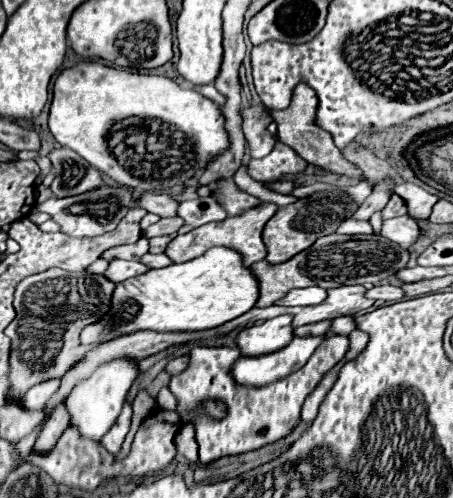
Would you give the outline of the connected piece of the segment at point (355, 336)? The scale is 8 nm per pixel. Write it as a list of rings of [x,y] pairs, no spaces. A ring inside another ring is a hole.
[[[352,330],[352,332],[348,334],[348,340],[350,340],[350,348],[348,348],[348,350],[354,350],[354,354],[352,354],[352,358],[354,358],[354,356],[360,354],[360,350],[364,348],[362,344],[368,342],[368,336],[366,336],[364,332],[360,332],[360,330]]]

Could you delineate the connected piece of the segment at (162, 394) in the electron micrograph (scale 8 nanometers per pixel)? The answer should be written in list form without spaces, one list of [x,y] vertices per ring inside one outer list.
[[[164,387],[157,395],[157,403],[161,409],[176,411],[177,400],[168,387]]]

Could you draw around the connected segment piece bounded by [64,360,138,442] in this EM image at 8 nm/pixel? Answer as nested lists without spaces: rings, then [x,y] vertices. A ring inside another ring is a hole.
[[[112,360],[112,364],[102,364],[88,380],[80,382],[70,396],[66,398],[66,408],[70,414],[70,426],[78,428],[82,438],[90,438],[94,442],[100,442],[104,438],[104,432],[112,428],[116,422],[122,404],[126,400],[126,394],[138,376],[136,362],[134,360]]]

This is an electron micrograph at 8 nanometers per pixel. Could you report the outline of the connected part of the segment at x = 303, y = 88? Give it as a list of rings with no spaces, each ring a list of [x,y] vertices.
[[[298,84],[296,90],[294,90],[294,96],[292,96],[292,104],[284,110],[272,110],[270,116],[272,120],[278,124],[278,138],[296,148],[296,152],[300,152],[302,156],[306,156],[306,160],[312,164],[312,166],[320,166],[328,172],[336,172],[336,174],[346,174],[350,178],[356,178],[356,180],[368,180],[364,176],[364,172],[350,160],[344,158],[344,154],[334,146],[332,142],[332,136],[328,136],[328,132],[320,132],[320,128],[314,126],[314,116],[316,116],[316,104],[318,104],[318,98],[316,98],[316,92],[312,92],[312,88],[308,88],[306,84]]]

